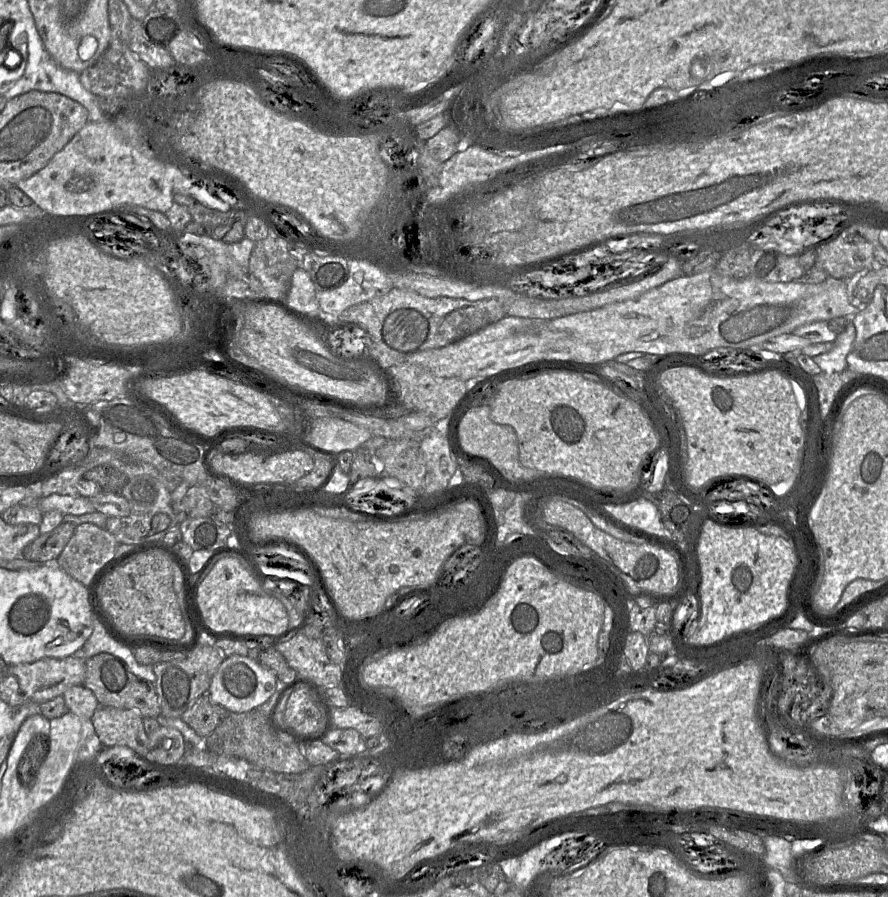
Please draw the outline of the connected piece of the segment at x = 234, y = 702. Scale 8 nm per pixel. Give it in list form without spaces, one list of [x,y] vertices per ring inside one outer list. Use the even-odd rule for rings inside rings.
[[[241,655],[227,657],[214,674],[208,693],[211,700],[226,708],[231,713],[243,713],[257,709],[278,691],[276,673],[260,664],[258,659]]]

